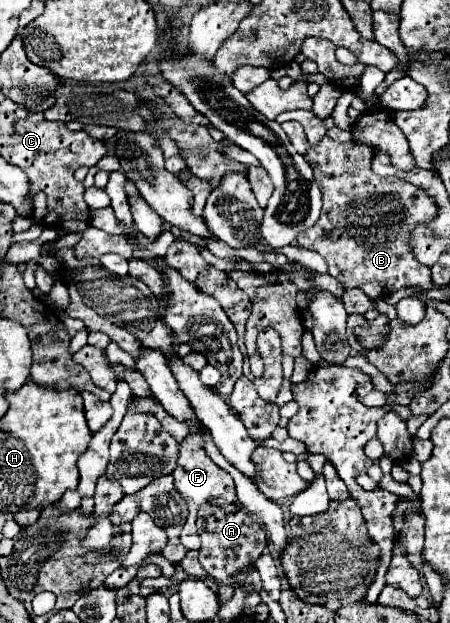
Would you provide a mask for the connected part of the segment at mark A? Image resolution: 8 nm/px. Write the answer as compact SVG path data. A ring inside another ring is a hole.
M223 499L207 501L205 505L199 507L197 529L199 529L199 539L201 539L199 563L207 571L207 575L219 583L217 595L219 595L219 603L223 605L233 597L235 579L239 577L239 573L243 573L243 569L251 567L255 559L263 555L267 547L265 531L249 513L245 513L237 505L227 505L227 501Z

